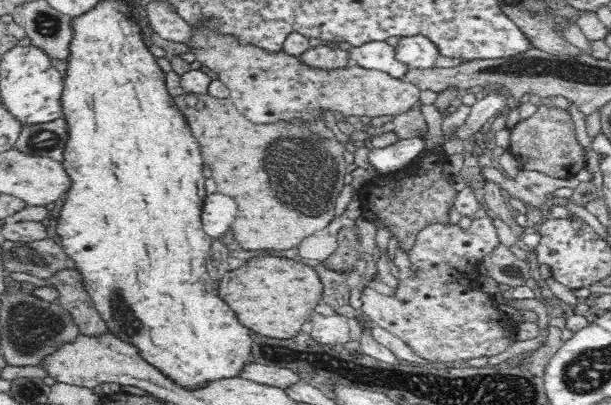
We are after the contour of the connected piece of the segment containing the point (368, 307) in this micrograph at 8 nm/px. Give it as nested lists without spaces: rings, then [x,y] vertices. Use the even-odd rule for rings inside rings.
[[[483,215],[481,218],[471,220],[468,229],[462,229],[460,225],[453,224],[450,221],[448,224],[432,224],[424,227],[418,234],[416,234],[412,248],[407,251],[415,275],[412,277],[404,275],[403,278],[398,280],[398,287],[394,289],[394,294],[392,296],[382,295],[378,297],[371,288],[365,286],[360,294],[360,300],[362,301],[361,310],[364,312],[364,315],[374,322],[374,324],[377,324],[378,327],[385,328],[388,332],[391,332],[396,335],[397,338],[400,338],[411,350],[416,352],[416,355],[428,361],[432,361],[432,363],[448,363],[462,360],[475,362],[480,358],[480,356],[488,356],[492,360],[499,358],[502,352],[515,341],[515,330],[514,327],[510,326],[510,324],[513,324],[514,322],[512,319],[507,319],[504,314],[500,314],[498,306],[494,307],[488,294],[484,294],[484,292],[482,292],[482,290],[480,290],[475,284],[465,287],[464,285],[454,282],[454,276],[452,276],[452,272],[456,272],[456,270],[454,270],[456,266],[464,266],[464,264],[468,264],[468,262],[481,262],[480,260],[482,260],[482,258],[484,258],[488,253],[491,253],[498,244],[501,244],[498,232],[496,232],[492,220],[492,218]]]

